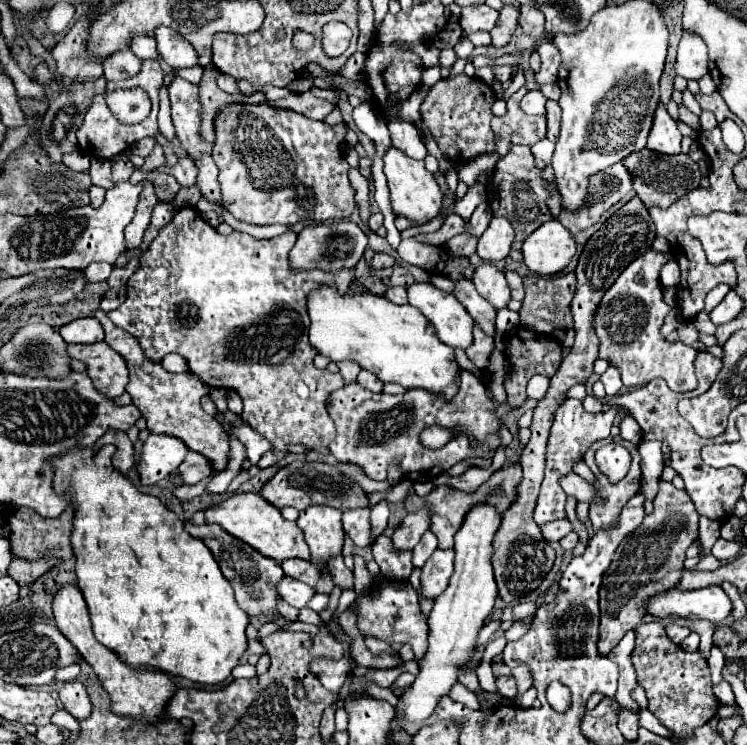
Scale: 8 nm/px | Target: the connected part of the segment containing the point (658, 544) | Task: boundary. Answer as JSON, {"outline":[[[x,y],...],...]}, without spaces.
{"outline":[[[660,480],[660,490],[658,496],[654,498],[654,512],[644,518],[640,528],[636,528],[616,550],[616,558],[610,564],[610,568],[602,576],[602,586],[600,586],[600,642],[598,642],[598,652],[608,654],[620,638],[638,626],[638,622],[646,614],[646,606],[650,598],[658,596],[660,592],[672,590],[678,582],[682,562],[686,558],[686,548],[698,538],[698,512],[686,494],[686,490],[674,488],[672,482]]]}

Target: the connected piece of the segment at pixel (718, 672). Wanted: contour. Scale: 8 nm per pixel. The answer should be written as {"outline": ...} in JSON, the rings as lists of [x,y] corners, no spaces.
{"outline":[[[714,644],[712,650],[710,650],[710,658],[708,658],[708,664],[710,664],[710,672],[712,672],[712,686],[720,684],[724,678],[722,678],[722,668],[726,664],[724,656],[722,656],[722,650]]]}

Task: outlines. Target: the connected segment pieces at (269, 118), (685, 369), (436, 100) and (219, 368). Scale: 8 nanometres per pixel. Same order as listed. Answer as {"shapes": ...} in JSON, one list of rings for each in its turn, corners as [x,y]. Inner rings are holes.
{"shapes":[[[[228,102],[214,118],[216,142],[212,148],[212,160],[220,174],[222,204],[226,210],[248,224],[296,224],[296,222],[324,222],[344,220],[356,210],[354,188],[348,180],[348,162],[340,154],[338,144],[344,140],[346,126],[326,126],[324,122],[310,120],[294,110],[270,106],[268,102]]],[[[644,252],[630,266],[626,266],[616,282],[604,292],[592,316],[592,328],[600,340],[598,358],[606,358],[614,368],[618,368],[622,374],[622,384],[628,388],[646,386],[654,378],[664,378],[676,392],[692,390],[696,386],[694,358],[698,350],[682,344],[680,340],[668,342],[660,334],[670,306],[662,300],[662,286],[658,276],[668,260],[672,260],[670,252]]],[[[456,74],[452,78],[442,78],[436,82],[428,96],[424,98],[420,106],[422,122],[432,132],[440,152],[452,162],[452,164],[466,164],[470,158],[492,154],[496,148],[496,134],[490,126],[494,114],[492,104],[496,96],[492,88],[482,82],[480,78],[470,78],[466,74]]],[[[184,206],[174,214],[174,218],[164,228],[160,228],[158,236],[142,250],[138,270],[126,282],[126,300],[124,300],[124,304],[120,304],[120,308],[108,312],[108,318],[118,328],[130,332],[140,342],[142,352],[150,360],[160,362],[166,354],[176,352],[176,354],[180,354],[180,356],[184,356],[188,360],[190,372],[196,374],[210,388],[230,388],[230,390],[236,390],[240,394],[240,398],[244,402],[242,418],[248,422],[248,426],[252,426],[252,430],[256,430],[260,436],[264,436],[272,444],[272,448],[262,454],[262,458],[258,462],[260,468],[266,468],[266,466],[272,466],[272,464],[278,464],[280,460],[284,460],[290,454],[290,446],[294,446],[294,444],[306,444],[308,448],[316,450],[316,448],[328,448],[328,444],[334,442],[334,422],[332,422],[332,418],[330,418],[330,414],[326,410],[326,400],[328,400],[330,392],[342,388],[342,376],[340,374],[330,374],[328,370],[318,370],[312,364],[316,352],[308,344],[310,318],[308,318],[308,312],[306,312],[306,296],[308,296],[308,292],[312,288],[316,288],[320,284],[320,280],[330,280],[330,284],[334,284],[340,292],[344,292],[350,286],[350,282],[354,280],[354,268],[338,270],[338,272],[324,272],[324,270],[318,270],[318,268],[302,270],[302,272],[294,270],[294,268],[290,270],[288,254],[294,248],[294,244],[296,244],[296,234],[294,232],[286,232],[286,234],[282,234],[278,238],[272,238],[272,240],[256,240],[250,234],[244,234],[244,232],[238,232],[238,230],[234,230],[228,236],[222,236],[200,216],[200,212],[196,208]]]]}

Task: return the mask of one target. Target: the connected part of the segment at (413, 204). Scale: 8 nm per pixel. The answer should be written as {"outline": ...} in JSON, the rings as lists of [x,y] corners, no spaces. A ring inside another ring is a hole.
{"outline":[[[390,146],[384,156],[384,174],[388,178],[390,188],[390,200],[396,216],[404,216],[414,220],[414,224],[424,224],[430,218],[434,218],[442,208],[442,192],[436,184],[434,176],[424,168],[424,160],[410,160],[402,150]]]}

